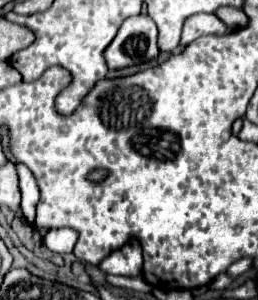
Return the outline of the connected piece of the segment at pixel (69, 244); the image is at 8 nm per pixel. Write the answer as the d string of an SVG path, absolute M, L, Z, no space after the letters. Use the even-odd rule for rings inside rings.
M55 228L45 236L45 246L57 254L69 254L77 242L77 232L73 228Z

